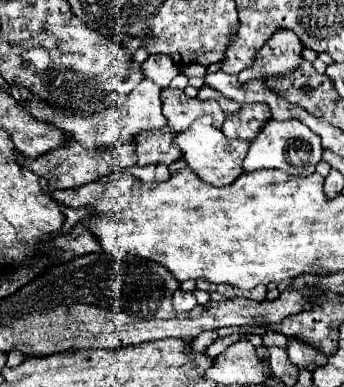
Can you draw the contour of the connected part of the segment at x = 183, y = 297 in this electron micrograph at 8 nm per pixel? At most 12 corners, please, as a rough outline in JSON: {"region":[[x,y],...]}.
{"region":[[177,290],[173,306],[177,312],[189,312],[197,306],[193,292]]}

